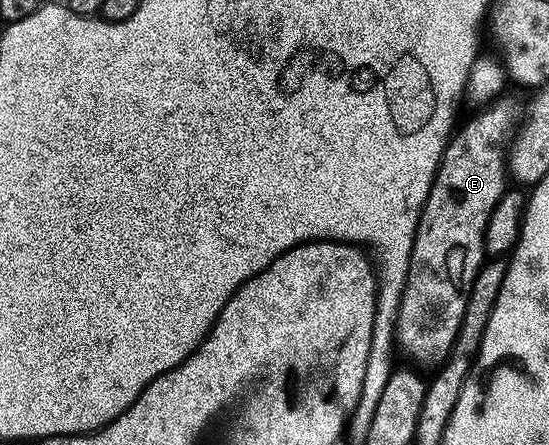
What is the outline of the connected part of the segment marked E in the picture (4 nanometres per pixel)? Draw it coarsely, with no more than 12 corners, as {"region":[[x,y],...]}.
{"region":[[521,107],[452,134],[399,297],[398,350],[435,369],[485,262]]}

